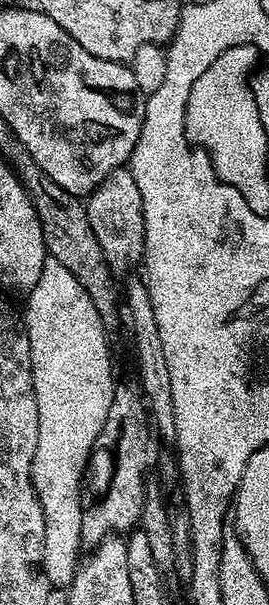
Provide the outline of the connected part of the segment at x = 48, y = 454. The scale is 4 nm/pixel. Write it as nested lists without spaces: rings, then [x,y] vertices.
[[[49,259],[46,260],[43,267],[43,275],[39,275],[39,283],[35,283],[35,287],[28,290],[27,297],[29,302],[23,308],[23,320],[25,328],[29,331],[29,342],[31,343],[31,359],[33,360],[33,390],[35,391],[35,399],[39,407],[39,443],[35,447],[35,455],[33,456],[33,486],[37,492],[43,513],[45,515],[45,546],[43,547],[43,571],[47,575],[50,586],[67,587],[73,582],[73,577],[77,573],[79,557],[73,554],[73,541],[75,545],[75,509],[73,513],[73,489],[80,487],[81,483],[86,480],[86,466],[90,464],[91,454],[94,451],[94,445],[97,442],[99,431],[103,427],[103,423],[107,419],[107,411],[109,410],[109,398],[111,396],[111,384],[109,385],[109,345],[105,342],[107,337],[106,330],[101,328],[101,320],[95,311],[95,307],[91,303],[91,299],[87,295],[87,291],[83,291],[83,287],[79,287],[79,279],[75,279],[75,275],[71,275],[71,271],[67,271],[67,267],[63,267],[63,263]]]

